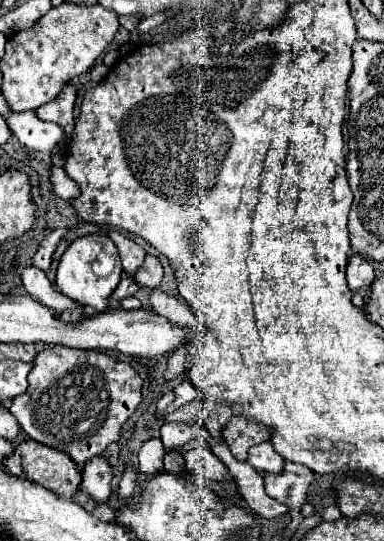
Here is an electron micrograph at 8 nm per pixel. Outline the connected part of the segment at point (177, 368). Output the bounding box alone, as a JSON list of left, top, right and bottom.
[165,340,193,380]

